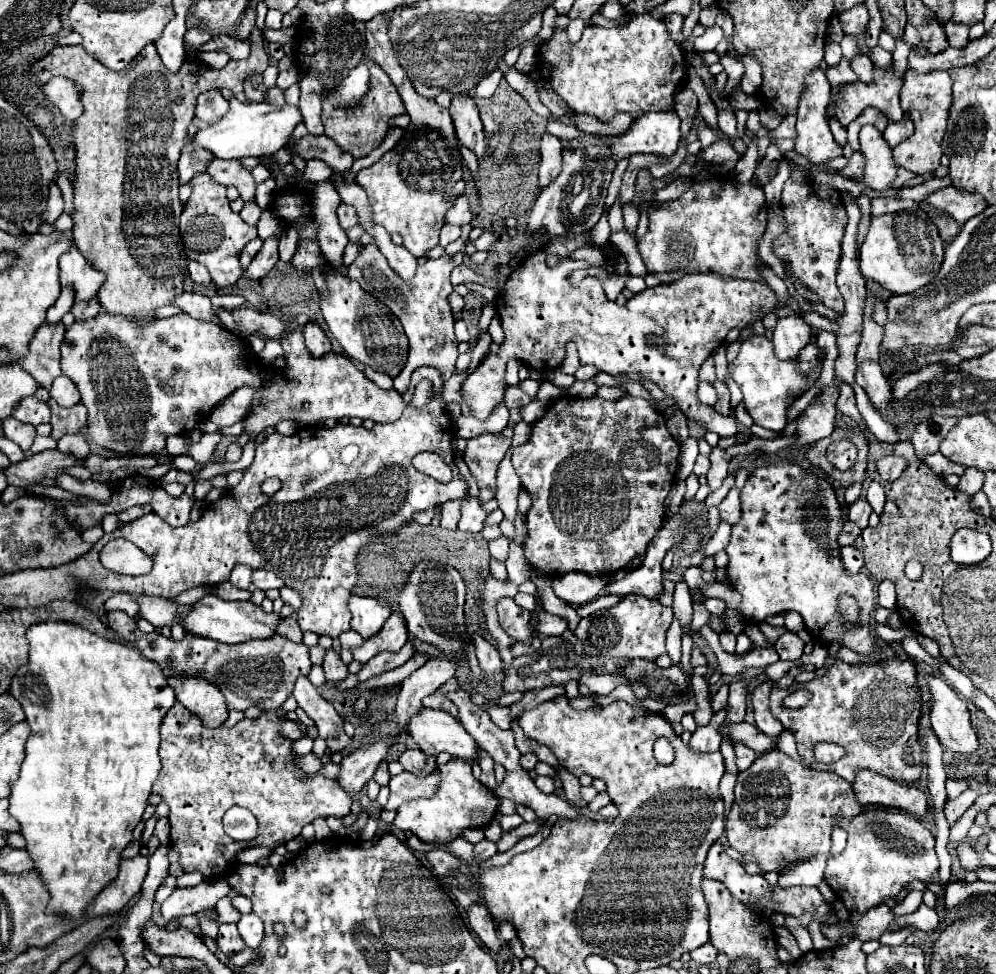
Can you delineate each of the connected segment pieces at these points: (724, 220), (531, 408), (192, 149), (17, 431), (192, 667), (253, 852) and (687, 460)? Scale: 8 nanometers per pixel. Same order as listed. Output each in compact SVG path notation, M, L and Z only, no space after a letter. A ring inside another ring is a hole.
M639 169L633 197L633 205L641 205L641 201L649 203L649 229L637 241L637 247L651 275L661 283L673 283L685 273L701 271L767 283L759 269L763 265L761 257L757 255L757 241L767 227L767 203L761 185L737 183L727 175L713 175L707 181L693 183L679 199L653 207L657 189L651 181L653 175L647 169ZM677 243L685 249L671 253L671 247L677 247Z
M533 399L529 405L525 405L521 409L521 417L523 417L525 423L531 425L535 419L539 419L543 415L543 411L545 411L545 403L541 403L539 399Z
M195 119L195 121L189 125L187 139L185 139L185 145L183 145L183 149L181 149L181 159L179 159L179 181L181 181L181 183L189 183L189 179L193 179L193 175L197 175L197 173L201 173L201 171L207 171L207 165L215 159L215 157L211 155L211 151L193 145L195 133L197 133L199 129L205 129L205 127L209 127L209 123L199 121L199 119Z
M7 417L3 421L3 431L5 431L5 437L15 441L23 451L31 449L33 445L33 439L35 439L35 427L33 425L27 425L27 423L19 423L17 419L13 417Z
M109 611L107 625L137 645L147 659L161 667L165 677L201 677L217 685L225 695L227 709L235 711L245 711L249 707L259 707L261 711L277 711L291 695L295 679L299 675L309 675L311 671L309 647L297 645L281 635L275 639L253 639L251 643L241 643L239 647L203 639L193 633L185 633L183 641L175 641L157 631L143 633L137 627L137 621L123 611Z
M247 847L247 849L241 849L239 853L237 853L237 861L239 863L257 863L257 859L261 857L261 855L271 855L271 851L269 849L265 849L265 847Z
M689 437L687 441L683 441L683 445L681 445L681 455L679 455L679 473L677 473L677 477L679 477L681 481L685 481L685 479L693 473L693 465L695 465L697 455L699 455L699 451L697 451L697 441L691 439L691 437Z

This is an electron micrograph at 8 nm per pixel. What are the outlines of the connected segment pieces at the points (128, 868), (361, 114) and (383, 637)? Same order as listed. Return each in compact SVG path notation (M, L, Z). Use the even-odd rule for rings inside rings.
M137 855L133 859L123 859L119 877L99 893L99 897L89 907L89 915L85 919L93 919L105 913L119 913L129 905L129 901L139 895L143 879L147 873L147 857Z
M367 61L371 81L369 81L369 91L367 95L355 103L355 107L337 107L331 101L323 99L323 125L325 125L325 135L331 137L345 153L351 153L355 159L369 155L375 147L381 145L383 137L387 135L389 127L387 121L395 115L403 115L403 101L399 99L399 93L395 91L395 85L391 79L385 75L385 71L375 63Z
M393 611L391 617L385 621L383 629L377 635L365 639L363 645L351 647L351 653L353 653L353 659L367 663L371 657L375 657L381 651L399 651L407 641L409 641L407 623L401 613Z

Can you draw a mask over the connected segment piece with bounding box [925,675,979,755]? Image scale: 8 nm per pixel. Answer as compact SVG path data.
M927 675L925 679L933 695L931 723L937 739L951 751L973 755L979 749L979 741L969 721L967 703L961 701L943 679L933 675Z

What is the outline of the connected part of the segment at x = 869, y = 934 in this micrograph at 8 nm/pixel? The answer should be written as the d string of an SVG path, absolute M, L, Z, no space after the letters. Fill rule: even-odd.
M881 903L877 907L871 907L865 915L851 915L849 923L853 925L855 935L861 941L871 941L871 939L879 939L883 933L887 933L887 927L893 919L895 919L893 911Z

